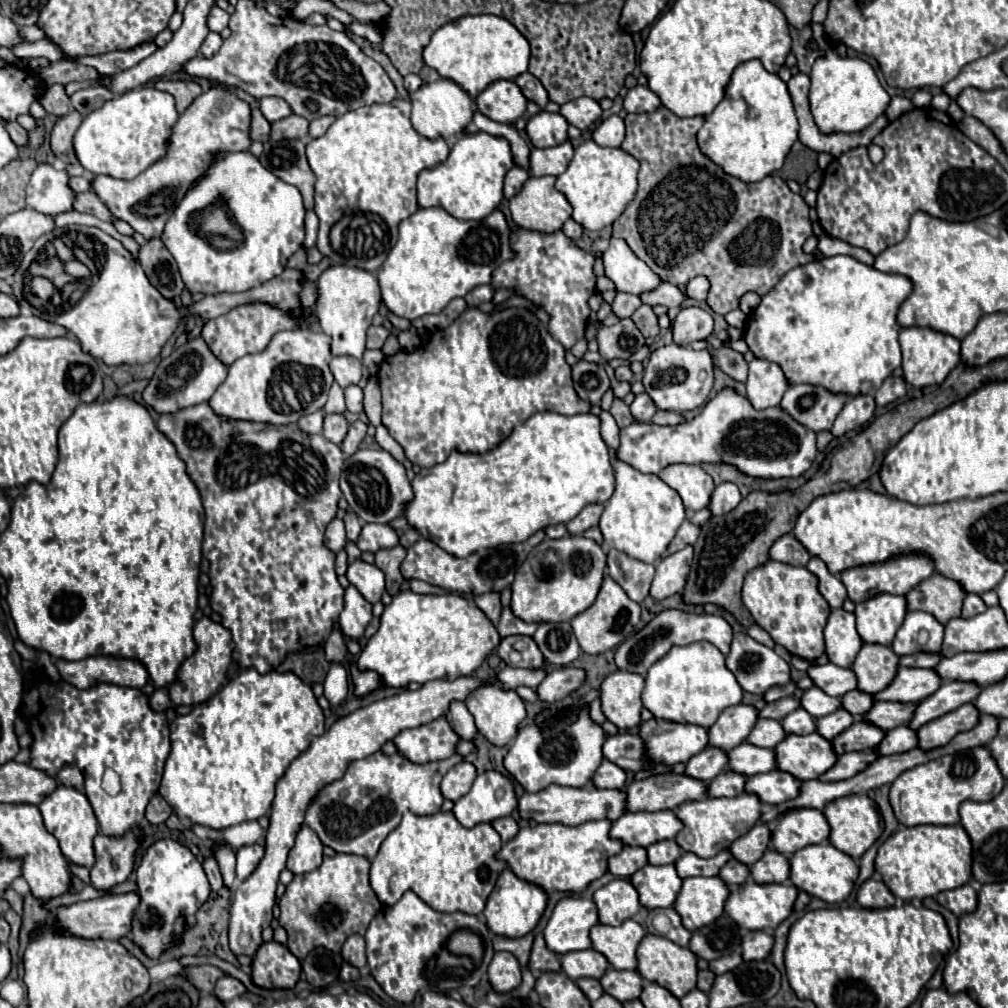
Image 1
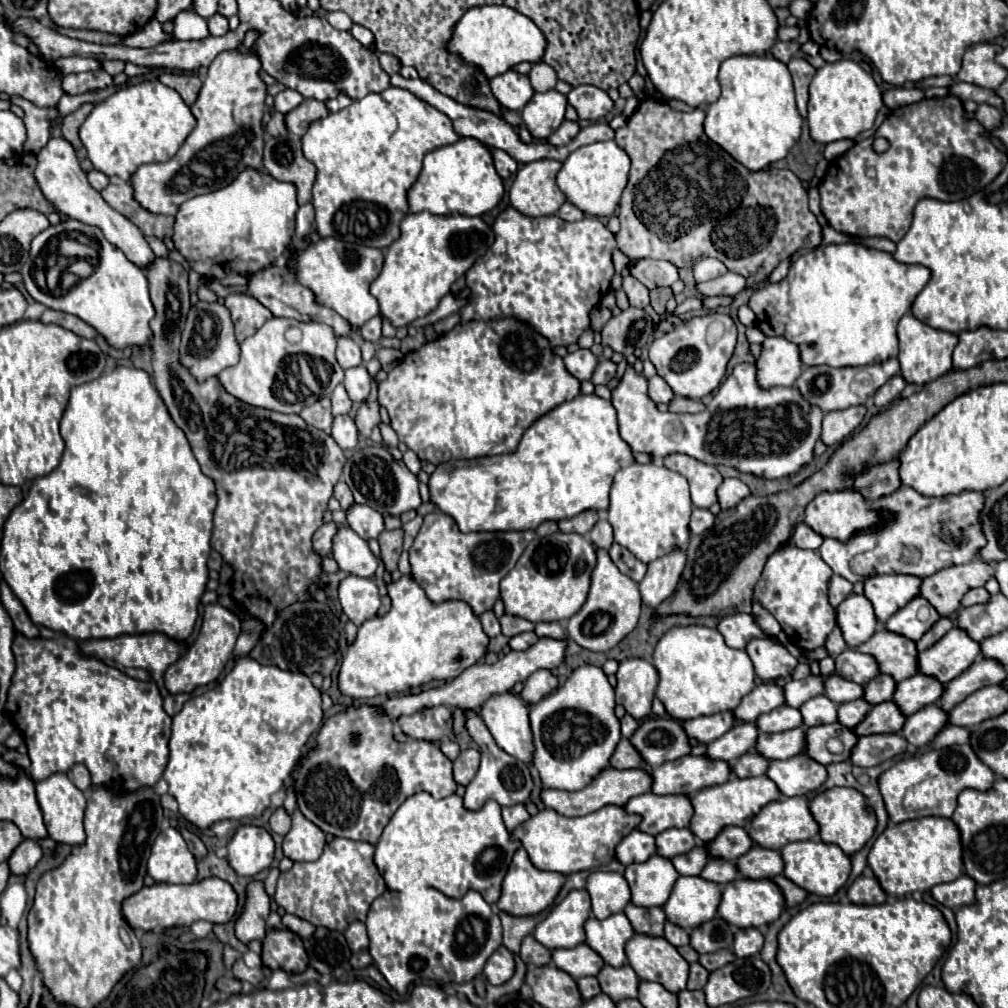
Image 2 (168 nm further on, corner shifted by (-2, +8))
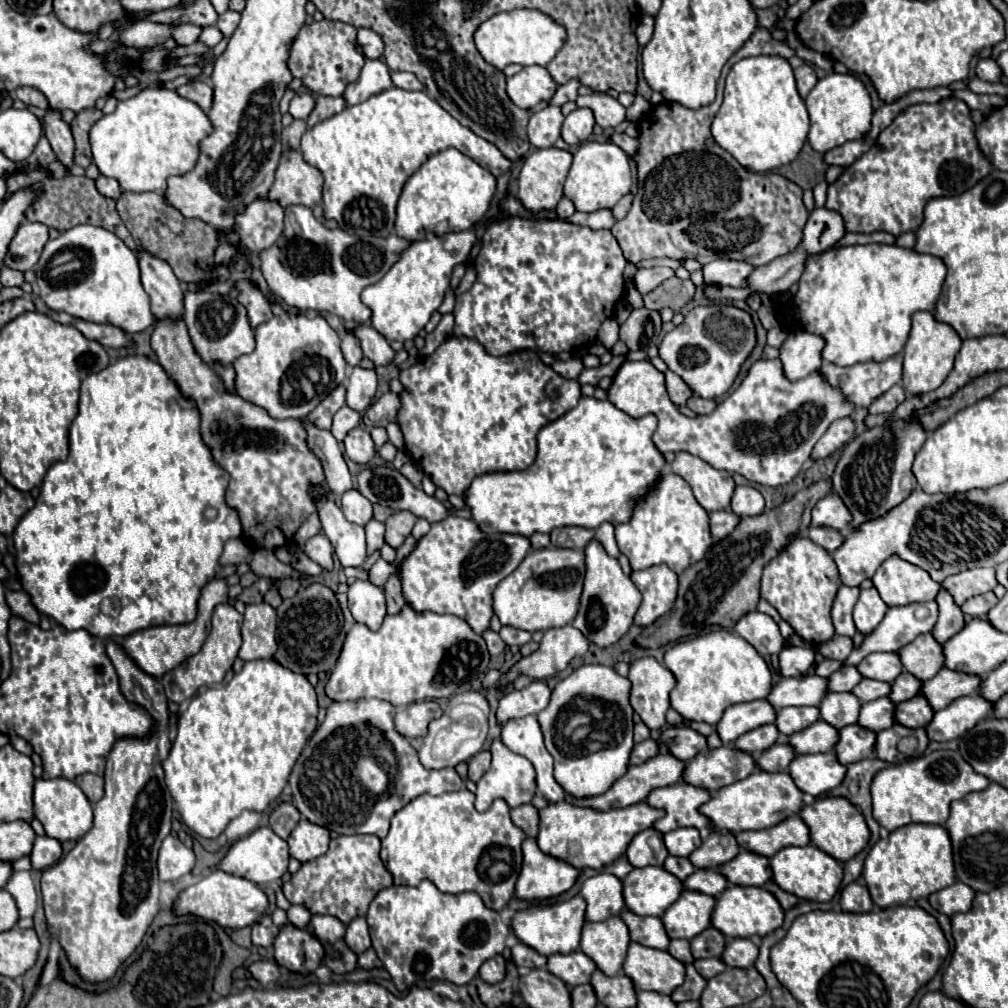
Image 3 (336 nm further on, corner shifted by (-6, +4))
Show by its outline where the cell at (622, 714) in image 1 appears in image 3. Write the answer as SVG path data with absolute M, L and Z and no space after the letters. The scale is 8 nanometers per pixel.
M646 656L630 664L628 680L632 682L630 702L634 712L650 730L666 726L666 710L670 708L670 690L676 686L674 674L656 658Z

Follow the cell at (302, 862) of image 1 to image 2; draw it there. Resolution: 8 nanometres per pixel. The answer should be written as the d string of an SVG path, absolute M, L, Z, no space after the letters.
M294 810L292 828L284 836L284 844L282 844L286 858L294 862L316 860L320 858L324 844L326 844L324 832L310 820L306 820L304 814L300 814L300 810Z

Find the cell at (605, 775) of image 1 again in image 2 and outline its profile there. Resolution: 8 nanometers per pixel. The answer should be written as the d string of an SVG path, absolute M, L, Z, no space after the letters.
M622 738L610 758L610 768L616 768L616 770L632 770L632 768L638 768L642 762L640 754L636 754L636 750L632 750L632 746L628 746L628 740Z

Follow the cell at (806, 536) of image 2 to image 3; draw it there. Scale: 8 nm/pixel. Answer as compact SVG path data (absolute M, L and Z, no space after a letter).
M810 528L810 540L814 540L816 544L820 544L822 548L826 548L830 554L840 548L840 544L844 542L844 534L840 530L834 530L834 528Z

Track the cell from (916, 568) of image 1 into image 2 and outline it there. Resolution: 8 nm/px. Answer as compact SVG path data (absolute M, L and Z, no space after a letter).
M900 486L896 492L872 504L872 508L880 510L886 518L882 530L856 534L856 538L848 542L826 538L818 552L834 574L850 582L866 580L876 574L912 574L926 578L936 570L976 558L976 550L984 546L984 534L980 534L980 502L984 502L982 492L922 496L908 486Z

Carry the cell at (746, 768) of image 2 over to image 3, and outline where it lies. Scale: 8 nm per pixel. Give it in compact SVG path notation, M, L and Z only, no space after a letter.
M778 742L766 752L762 752L756 762L766 772L786 772L790 762L796 758L796 750L788 742Z

